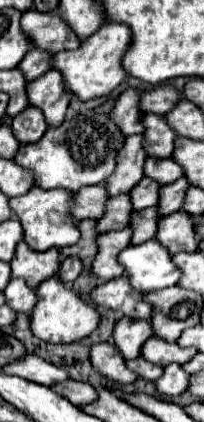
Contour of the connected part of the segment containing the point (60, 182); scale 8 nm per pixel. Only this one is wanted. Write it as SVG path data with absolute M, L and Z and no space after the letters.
M78 113L64 119L58 127L48 127L44 137L38 143L22 145L16 163L34 171L36 185L42 189L68 189L72 193L80 191L80 187L100 185L104 183L116 167L118 151L124 147L126 135L118 131L116 123L106 113Z

